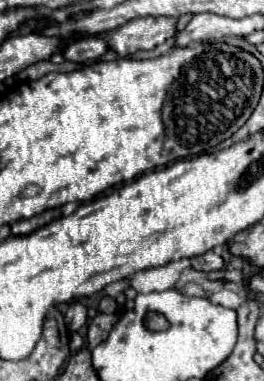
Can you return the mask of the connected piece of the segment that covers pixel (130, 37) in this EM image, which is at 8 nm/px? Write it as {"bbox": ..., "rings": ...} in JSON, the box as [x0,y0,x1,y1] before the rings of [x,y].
{"bbox":[101,17,175,57],"rings":[[[141,17],[127,21],[119,29],[103,33],[101,39],[119,57],[135,55],[137,51],[151,51],[165,43],[175,33],[175,19],[171,17]]]}

